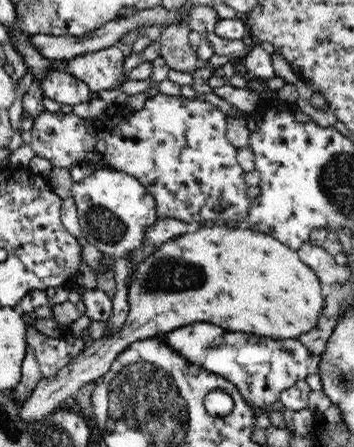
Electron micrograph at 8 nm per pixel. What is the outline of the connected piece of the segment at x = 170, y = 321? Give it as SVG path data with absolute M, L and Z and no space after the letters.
M224 224L204 226L195 232L178 236L156 246L154 255L141 264L133 266L132 282L128 290L128 318L118 332L95 340L86 347L52 378L42 378L36 384L33 394L20 405L19 415L23 421L32 424L40 422L64 406L68 397L75 397L78 389L88 382L104 376L112 362L132 342L158 337L182 326L195 322L209 322L227 331L267 336L272 339L295 338L308 334L320 318L324 308L322 281L314 270L300 261L297 251L266 233L256 232L247 227L226 227Z

